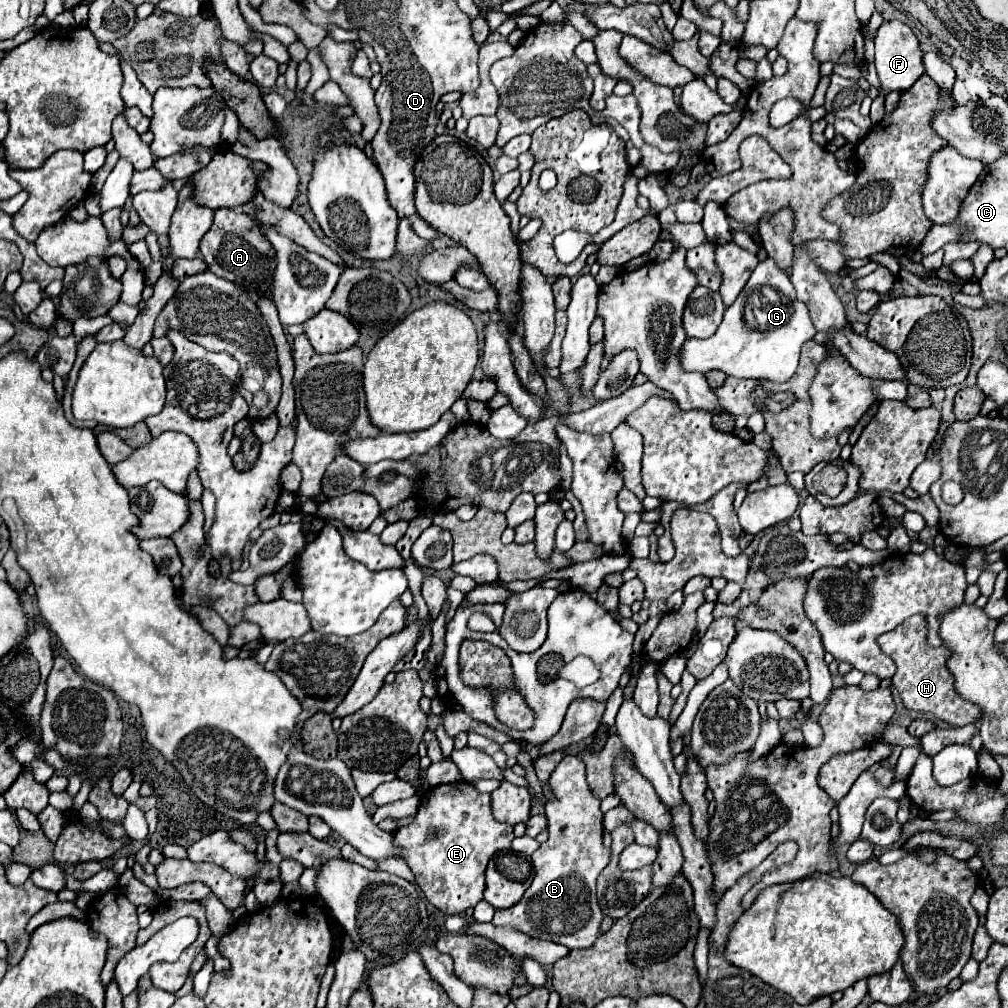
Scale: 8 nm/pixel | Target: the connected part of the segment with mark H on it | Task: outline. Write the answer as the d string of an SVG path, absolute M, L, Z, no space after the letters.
M920 614L908 618L896 630L882 634L878 638L878 644L880 644L882 652L888 654L896 662L896 674L892 678L892 686L900 692L900 698L902 698L906 710L932 714L952 726L964 726L964 724L976 722L980 718L980 708L974 706L972 702L962 700L954 692L954 680L946 668L948 650L926 646L926 622Z

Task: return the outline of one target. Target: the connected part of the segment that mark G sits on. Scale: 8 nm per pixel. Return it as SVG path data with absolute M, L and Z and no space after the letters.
M766 258L756 266L734 304L726 308L716 334L706 340L688 338L682 344L680 368L684 372L706 374L710 370L720 370L734 378L786 382L798 368L802 344L812 340L816 332L808 308L796 300L788 274L778 268L772 258Z

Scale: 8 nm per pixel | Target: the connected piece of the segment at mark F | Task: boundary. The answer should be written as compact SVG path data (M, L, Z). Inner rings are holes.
M890 20L890 22L882 22L882 26L876 32L876 72L878 78L882 82L880 94L878 98L874 98L872 102L872 110L870 110L870 120L874 124L878 124L884 116L884 96L892 90L908 90L922 74L924 74L924 66L922 66L922 50L918 48L918 38L914 36L912 28L900 20Z

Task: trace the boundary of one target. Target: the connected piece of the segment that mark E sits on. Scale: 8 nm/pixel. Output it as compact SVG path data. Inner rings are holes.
M456 782L456 784L442 784L428 788L422 796L418 814L414 816L414 822L406 828L400 828L394 832L394 842L406 850L406 862L410 870L416 876L418 886L426 894L426 898L444 914L462 914L466 908L476 906L484 898L484 870L488 860L498 850L510 848L510 842L514 840L512 826L496 822L490 812L490 794L478 794L472 784L468 782ZM428 828L436 828L438 838L428 840Z

